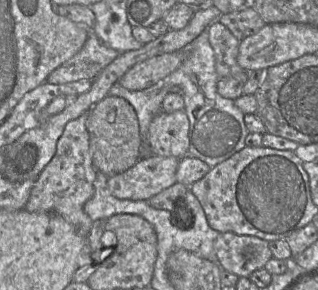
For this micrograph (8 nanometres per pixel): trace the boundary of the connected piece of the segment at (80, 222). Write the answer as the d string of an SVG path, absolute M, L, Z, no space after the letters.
M89 112L84 113L66 124L57 141L55 155L35 180L29 200L24 206L31 213L49 212L60 215L83 238L87 238L93 225L92 219L84 211L84 205L93 197L100 176L90 153L90 136L86 127L88 114Z

